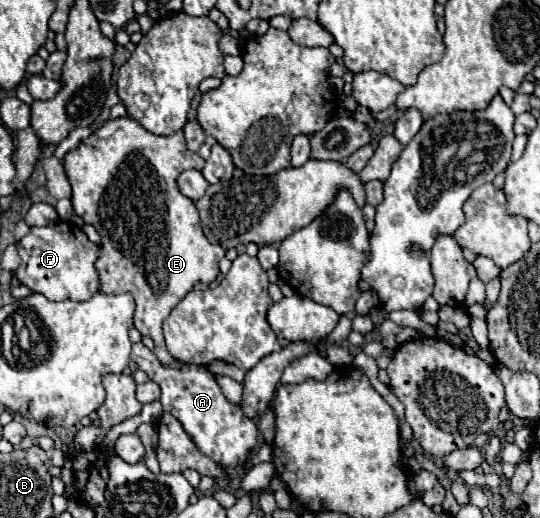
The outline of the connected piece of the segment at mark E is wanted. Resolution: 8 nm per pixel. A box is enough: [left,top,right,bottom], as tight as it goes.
[65,117,225,367]

